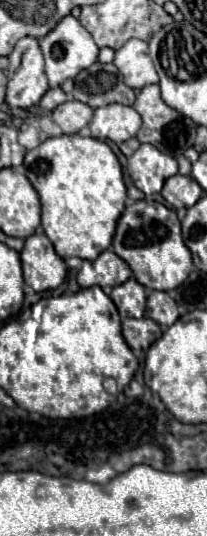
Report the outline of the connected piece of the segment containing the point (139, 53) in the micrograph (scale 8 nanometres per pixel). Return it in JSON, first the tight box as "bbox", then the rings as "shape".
{"bbox":[114,39,158,89],"shape":[[[130,39],[116,51],[114,65],[124,75],[126,85],[132,89],[142,89],[146,85],[158,83],[158,75],[146,51],[148,51],[148,43],[140,39]]]}

